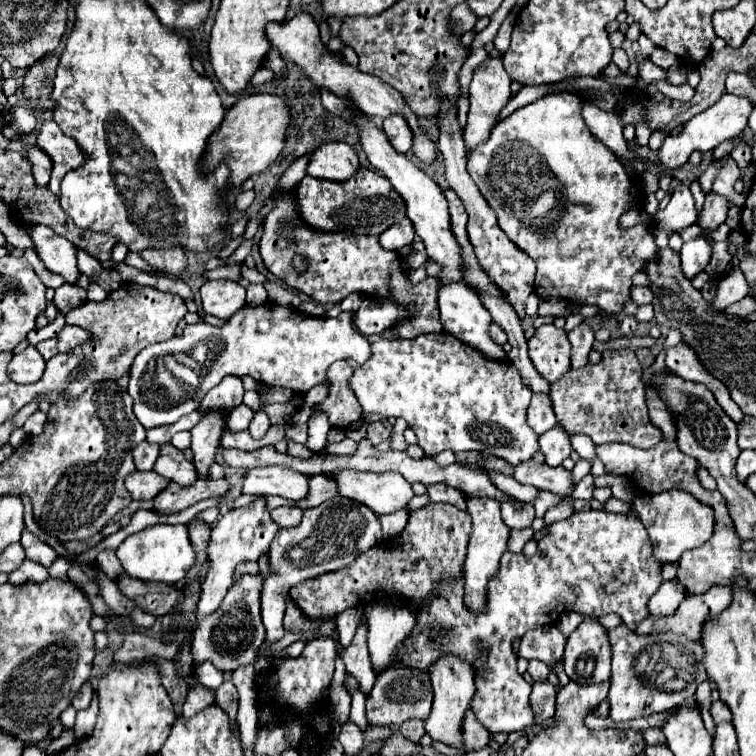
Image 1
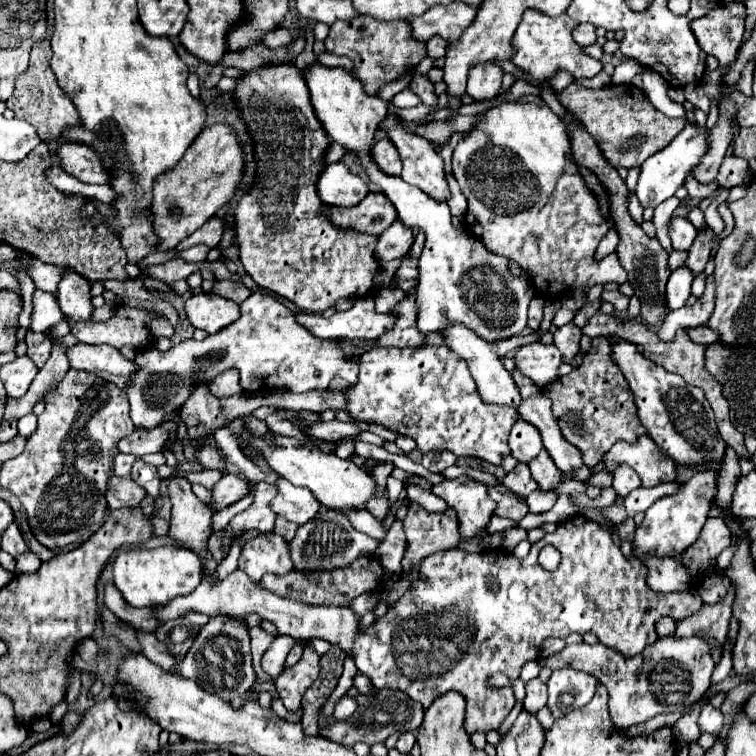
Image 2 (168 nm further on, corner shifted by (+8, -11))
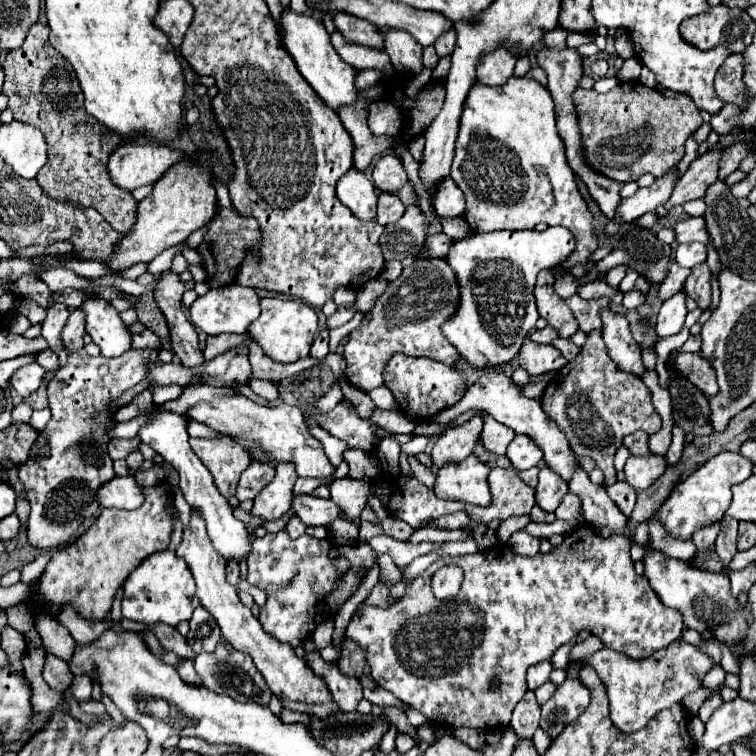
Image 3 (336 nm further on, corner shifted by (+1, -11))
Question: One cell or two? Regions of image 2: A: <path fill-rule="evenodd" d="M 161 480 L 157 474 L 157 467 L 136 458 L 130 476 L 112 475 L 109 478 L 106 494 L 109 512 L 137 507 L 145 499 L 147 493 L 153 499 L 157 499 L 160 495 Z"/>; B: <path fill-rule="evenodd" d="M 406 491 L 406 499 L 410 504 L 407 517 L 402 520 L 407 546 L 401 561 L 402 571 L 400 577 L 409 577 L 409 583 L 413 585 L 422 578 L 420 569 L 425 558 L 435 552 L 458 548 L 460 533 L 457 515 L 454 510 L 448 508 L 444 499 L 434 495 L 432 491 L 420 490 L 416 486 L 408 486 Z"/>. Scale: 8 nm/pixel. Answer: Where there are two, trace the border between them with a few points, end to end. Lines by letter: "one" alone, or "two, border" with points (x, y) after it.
A: two, border (130, 475), (138, 484), (146, 493)
B: two, border (410, 503), (419, 504), (429, 512), (442, 512), (448, 508)

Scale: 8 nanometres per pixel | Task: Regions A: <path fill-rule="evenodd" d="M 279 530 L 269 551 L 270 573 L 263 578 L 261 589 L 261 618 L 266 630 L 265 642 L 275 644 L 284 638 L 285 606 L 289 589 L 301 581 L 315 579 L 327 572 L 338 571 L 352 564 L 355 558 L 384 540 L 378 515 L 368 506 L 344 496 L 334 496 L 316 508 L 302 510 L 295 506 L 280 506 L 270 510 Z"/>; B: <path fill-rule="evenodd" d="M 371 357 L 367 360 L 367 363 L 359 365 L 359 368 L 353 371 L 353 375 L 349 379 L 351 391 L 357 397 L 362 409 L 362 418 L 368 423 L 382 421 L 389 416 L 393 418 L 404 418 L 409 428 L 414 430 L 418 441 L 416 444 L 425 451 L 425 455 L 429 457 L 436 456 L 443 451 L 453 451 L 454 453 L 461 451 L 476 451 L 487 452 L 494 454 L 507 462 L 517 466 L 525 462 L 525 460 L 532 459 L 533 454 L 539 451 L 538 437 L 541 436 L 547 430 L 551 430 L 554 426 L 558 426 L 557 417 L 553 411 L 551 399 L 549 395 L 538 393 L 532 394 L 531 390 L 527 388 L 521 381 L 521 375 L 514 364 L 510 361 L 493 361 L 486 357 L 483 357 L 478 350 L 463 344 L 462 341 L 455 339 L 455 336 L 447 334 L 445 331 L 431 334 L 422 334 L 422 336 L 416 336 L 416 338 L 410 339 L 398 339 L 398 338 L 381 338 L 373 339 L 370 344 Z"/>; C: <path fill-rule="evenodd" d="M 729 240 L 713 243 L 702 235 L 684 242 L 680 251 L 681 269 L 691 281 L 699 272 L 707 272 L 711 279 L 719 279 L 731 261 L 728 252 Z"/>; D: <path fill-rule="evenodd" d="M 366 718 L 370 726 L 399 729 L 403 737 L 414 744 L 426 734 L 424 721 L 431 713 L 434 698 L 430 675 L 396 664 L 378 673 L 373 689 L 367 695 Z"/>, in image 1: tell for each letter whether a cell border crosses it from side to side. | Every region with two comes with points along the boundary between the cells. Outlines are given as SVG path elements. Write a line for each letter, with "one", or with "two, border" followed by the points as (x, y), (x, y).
A: two, border (304, 511), (297, 524), (292, 527), (279, 527)
B: two, border (532, 394), (526, 408), (525, 421), (538, 436)
C: two, border (712, 242), (710, 258), (704, 268), (705, 270)
D: two, border (423, 721), (420, 718), (406, 719), (397, 728)

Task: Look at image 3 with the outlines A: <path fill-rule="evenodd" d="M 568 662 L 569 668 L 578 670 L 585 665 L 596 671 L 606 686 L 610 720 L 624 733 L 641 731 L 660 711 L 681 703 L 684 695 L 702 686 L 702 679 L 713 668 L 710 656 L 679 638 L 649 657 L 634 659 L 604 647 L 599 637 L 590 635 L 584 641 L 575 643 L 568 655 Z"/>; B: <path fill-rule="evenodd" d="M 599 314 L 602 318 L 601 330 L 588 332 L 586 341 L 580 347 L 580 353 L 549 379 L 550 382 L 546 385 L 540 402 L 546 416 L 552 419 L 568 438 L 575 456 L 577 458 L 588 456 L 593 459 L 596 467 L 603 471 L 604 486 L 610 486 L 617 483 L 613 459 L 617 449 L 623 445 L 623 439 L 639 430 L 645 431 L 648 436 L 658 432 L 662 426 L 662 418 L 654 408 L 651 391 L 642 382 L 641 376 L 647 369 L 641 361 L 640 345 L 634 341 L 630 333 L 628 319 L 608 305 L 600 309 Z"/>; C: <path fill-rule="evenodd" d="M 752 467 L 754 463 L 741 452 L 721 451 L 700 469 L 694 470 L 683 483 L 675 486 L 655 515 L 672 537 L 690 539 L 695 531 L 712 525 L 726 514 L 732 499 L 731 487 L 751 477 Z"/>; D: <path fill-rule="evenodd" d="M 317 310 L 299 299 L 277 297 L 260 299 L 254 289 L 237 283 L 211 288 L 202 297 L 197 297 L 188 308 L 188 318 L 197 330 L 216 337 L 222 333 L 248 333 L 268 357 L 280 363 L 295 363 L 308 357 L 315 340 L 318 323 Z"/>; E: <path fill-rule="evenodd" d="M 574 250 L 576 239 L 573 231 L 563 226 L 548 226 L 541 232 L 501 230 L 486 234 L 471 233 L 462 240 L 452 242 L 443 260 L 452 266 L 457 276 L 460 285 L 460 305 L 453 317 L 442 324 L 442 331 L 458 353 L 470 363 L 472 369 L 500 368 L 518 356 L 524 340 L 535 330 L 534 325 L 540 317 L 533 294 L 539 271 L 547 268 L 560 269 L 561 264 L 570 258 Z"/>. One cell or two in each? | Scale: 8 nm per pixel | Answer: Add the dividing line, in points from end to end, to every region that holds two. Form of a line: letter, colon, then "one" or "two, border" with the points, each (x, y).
A: two, border (603, 647), (580, 661), (569, 662)
B: two, border (601, 330), (603, 343), (609, 356), (620, 368), (632, 372), (640, 378)
C: one
D: two, border (261, 299), (259, 301), (260, 313), (248, 326), (247, 332)
E: one

